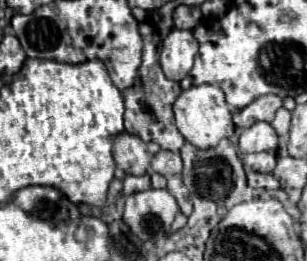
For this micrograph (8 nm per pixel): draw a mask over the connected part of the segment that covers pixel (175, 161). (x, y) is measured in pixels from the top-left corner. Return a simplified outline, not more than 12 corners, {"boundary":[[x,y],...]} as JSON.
{"boundary":[[159,151],[151,169],[163,177],[183,169],[179,153]]}

